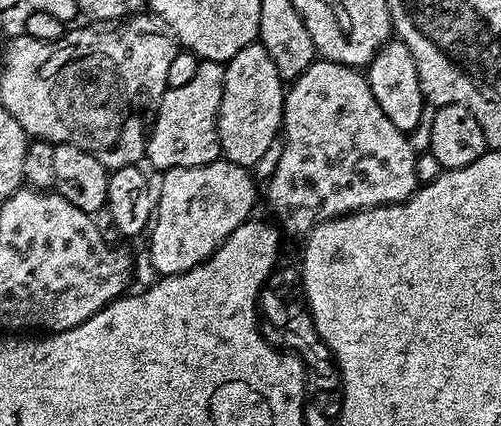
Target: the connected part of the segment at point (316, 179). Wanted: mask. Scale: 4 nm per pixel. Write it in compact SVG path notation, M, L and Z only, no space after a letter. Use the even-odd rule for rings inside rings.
M314 60L307 68L307 72L300 74L286 89L285 115L281 117L281 125L283 127L283 137L279 142L281 155L278 156L277 167L274 168L273 175L269 178L269 206L273 209L274 216L278 218L276 221L279 223L280 229L286 235L289 233L305 236L319 223L330 222L332 218L342 218L344 214L356 214L358 210L370 210L376 206L389 206L393 202L405 202L418 188L419 183L416 178L418 153L412 150L406 131L395 128L395 124L391 124L391 120L387 120L383 108L379 108L375 96L371 96L368 77L360 69L344 66L338 62Z

